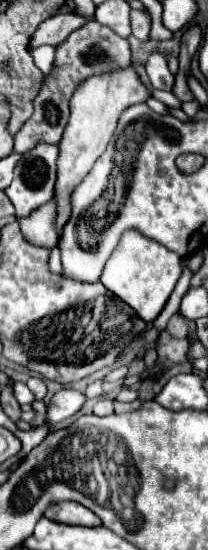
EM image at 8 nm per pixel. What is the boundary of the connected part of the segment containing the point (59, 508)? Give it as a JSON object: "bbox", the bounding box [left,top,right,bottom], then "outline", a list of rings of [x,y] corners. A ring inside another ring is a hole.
{"bbox":[46,502,102,526],"outline":[[[58,502],[46,510],[46,518],[70,526],[102,526],[100,518],[76,502]]]}

